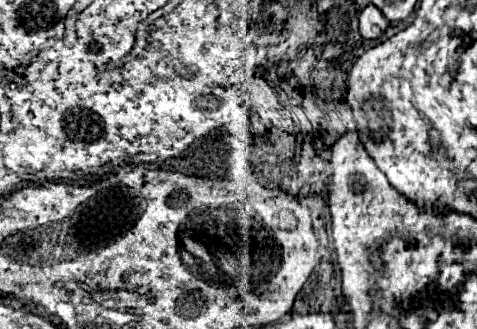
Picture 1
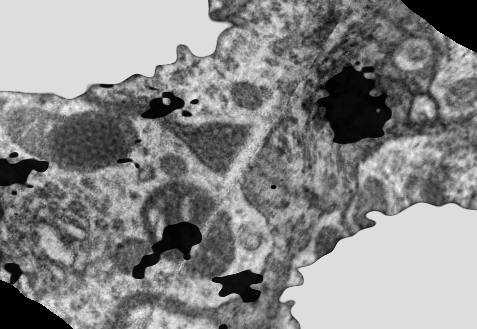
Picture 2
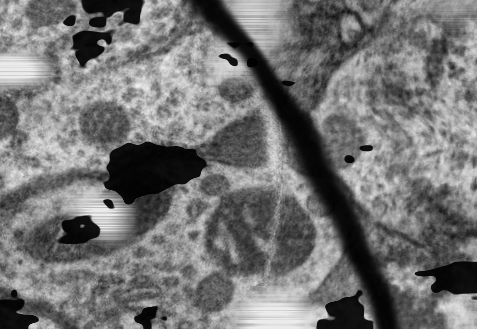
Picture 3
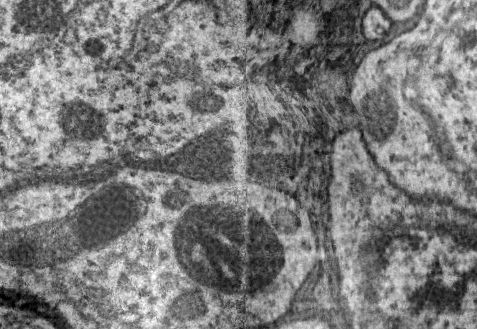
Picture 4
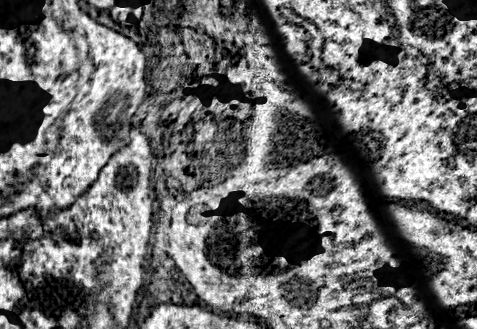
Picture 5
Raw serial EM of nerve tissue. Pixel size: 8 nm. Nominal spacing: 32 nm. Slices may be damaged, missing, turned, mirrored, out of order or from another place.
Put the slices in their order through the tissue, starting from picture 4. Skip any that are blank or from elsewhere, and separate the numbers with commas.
4, 1, 5, 3, 2

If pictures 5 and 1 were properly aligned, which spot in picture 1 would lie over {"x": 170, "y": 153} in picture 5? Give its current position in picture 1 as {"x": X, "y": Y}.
{"x": 315, "y": 158}

